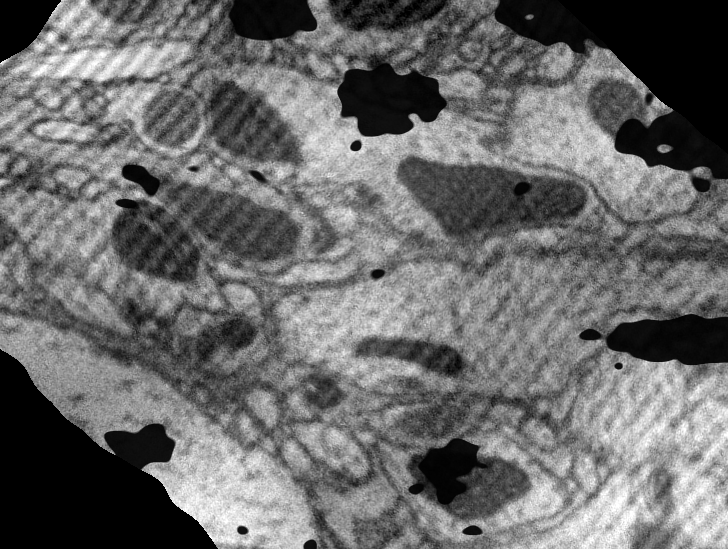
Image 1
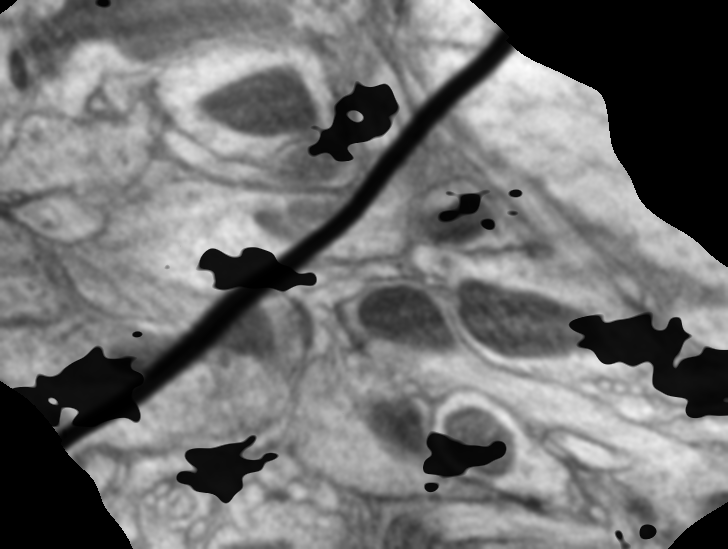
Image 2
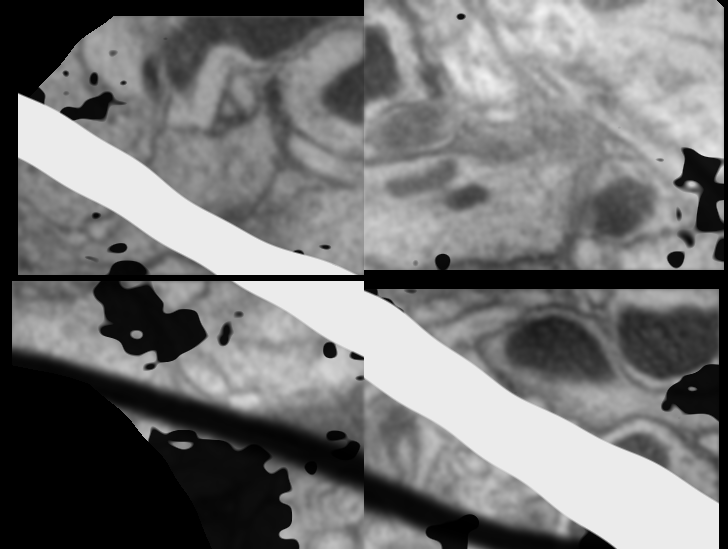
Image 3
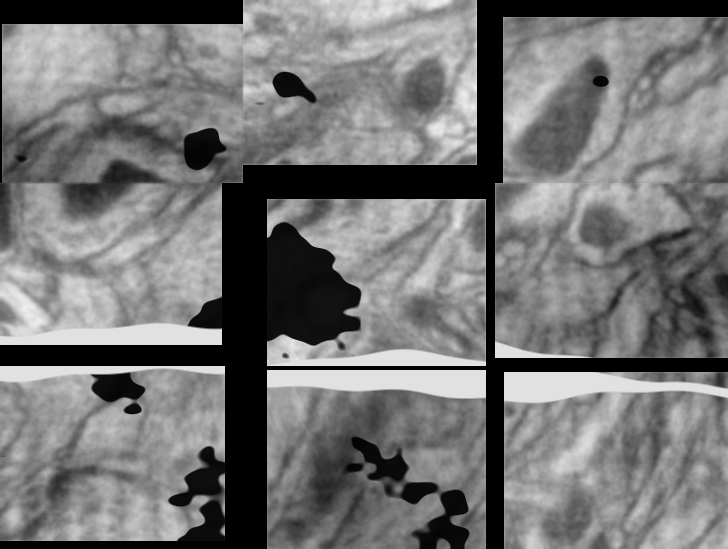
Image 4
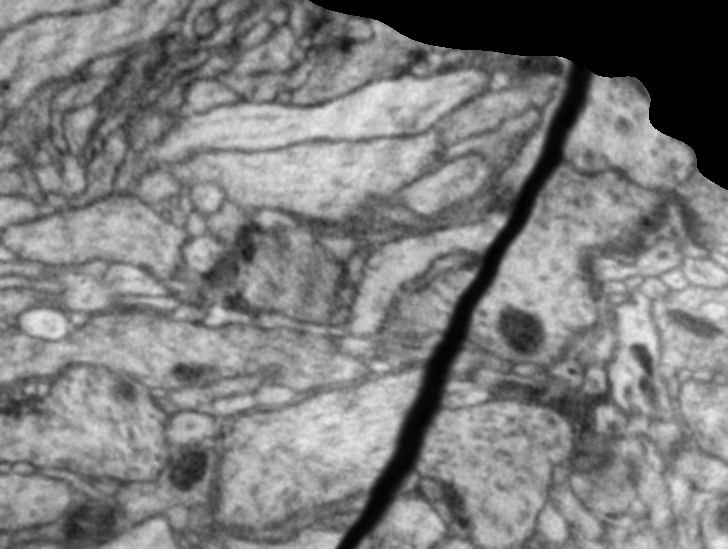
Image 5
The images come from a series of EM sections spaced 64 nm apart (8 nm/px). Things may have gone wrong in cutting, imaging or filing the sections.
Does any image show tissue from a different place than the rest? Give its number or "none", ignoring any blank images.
none

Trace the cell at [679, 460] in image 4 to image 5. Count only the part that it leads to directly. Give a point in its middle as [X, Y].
[77, 126]

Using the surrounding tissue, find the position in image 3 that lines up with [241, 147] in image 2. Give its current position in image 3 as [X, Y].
[356, 143]

